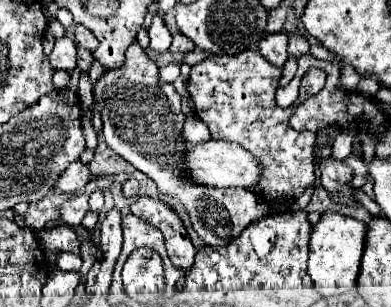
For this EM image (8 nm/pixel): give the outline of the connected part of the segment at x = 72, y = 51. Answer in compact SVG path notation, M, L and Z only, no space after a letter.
M61 37L55 41L55 47L49 55L51 67L57 71L67 71L69 77L73 75L75 67L77 67L77 49L75 43L69 37Z

